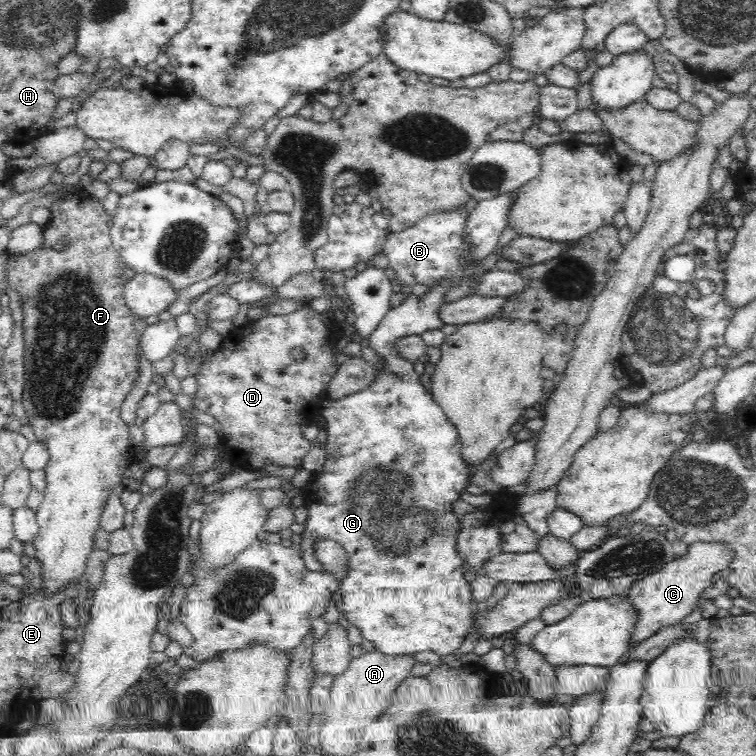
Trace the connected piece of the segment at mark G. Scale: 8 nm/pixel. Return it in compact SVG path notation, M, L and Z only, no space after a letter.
M446 278L443 281L430 285L427 292L422 296L408 293L403 303L396 308L391 308L380 321L380 324L372 332L372 336L368 338L368 341L370 341L370 347L380 355L382 363L386 365L386 368L384 368L386 372L374 368L378 373L377 379L369 387L345 396L336 402L328 398L324 400L322 415L324 415L328 424L325 450L328 458L325 460L324 470L316 473L316 476L304 487L302 504L308 509L309 519L305 523L305 531L301 534L303 541L301 542L300 554L306 563L306 567L314 572L322 572L324 570L324 563L316 559L316 544L320 540L333 540L343 548L347 571L337 582L337 589L333 593L338 610L340 613L348 616L350 624L356 625L362 631L364 640L370 640L376 645L378 652L388 654L389 656L396 656L396 654L416 655L425 651L431 651L438 654L443 660L452 658L452 655L461 648L466 636L471 632L469 629L473 628L473 624L475 624L483 607L483 603L479 603L474 599L470 584L463 577L465 573L464 564L457 551L459 522L450 506L452 501L458 499L458 493L464 492L466 486L468 486L468 476L470 476L471 471L470 466L466 464L461 455L462 441L460 440L458 429L448 419L443 409L435 403L431 393L425 391L424 386L420 383L420 379L418 379L419 376L414 371L413 364L400 358L393 349L394 340L397 338L421 335L425 330L438 329L444 325L441 320L438 320L436 309L444 303L444 299L448 296L448 291L452 288L452 284L454 284L454 281L451 278Z

